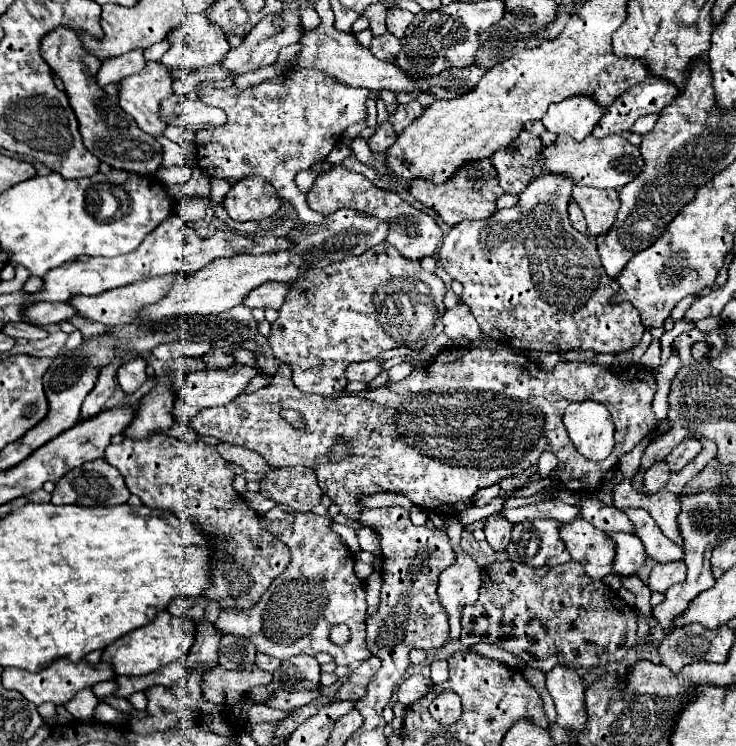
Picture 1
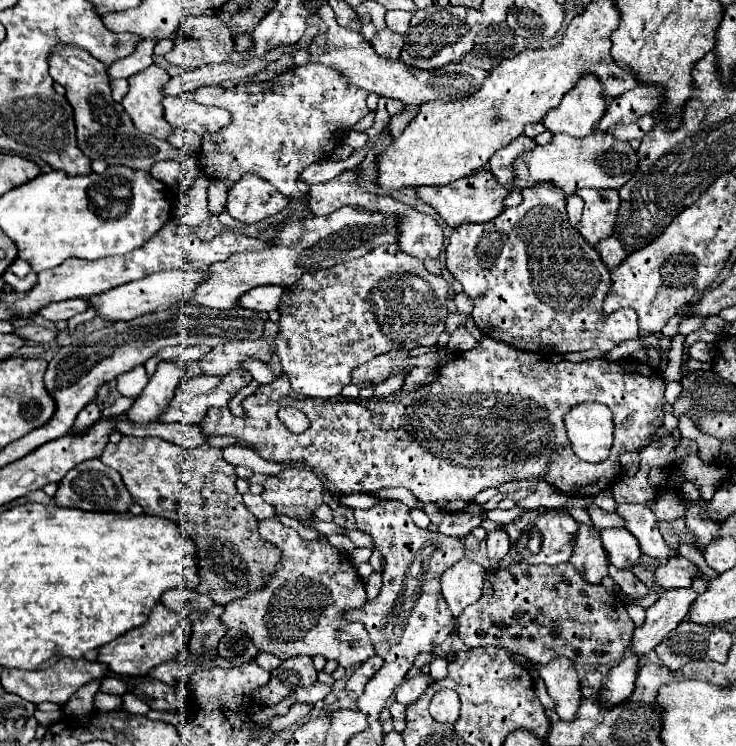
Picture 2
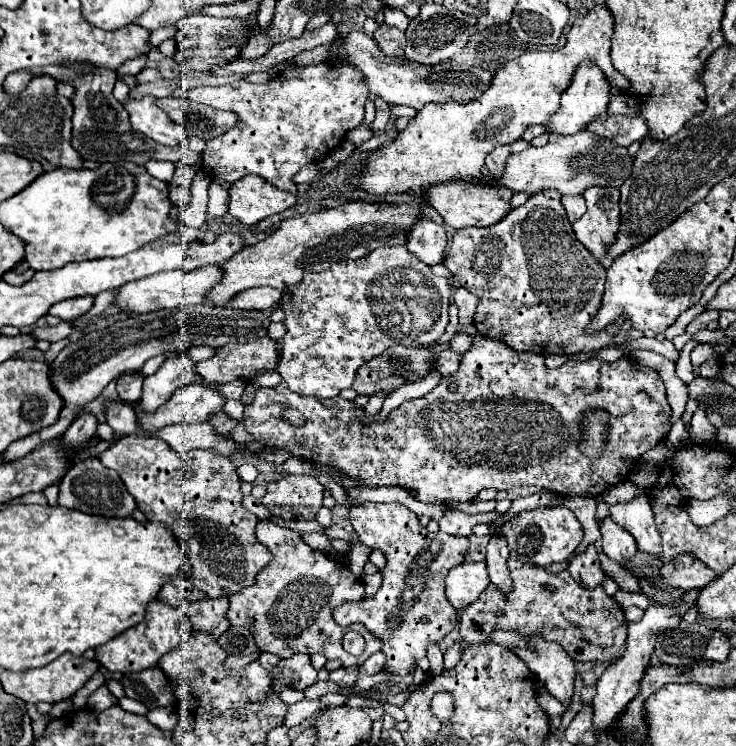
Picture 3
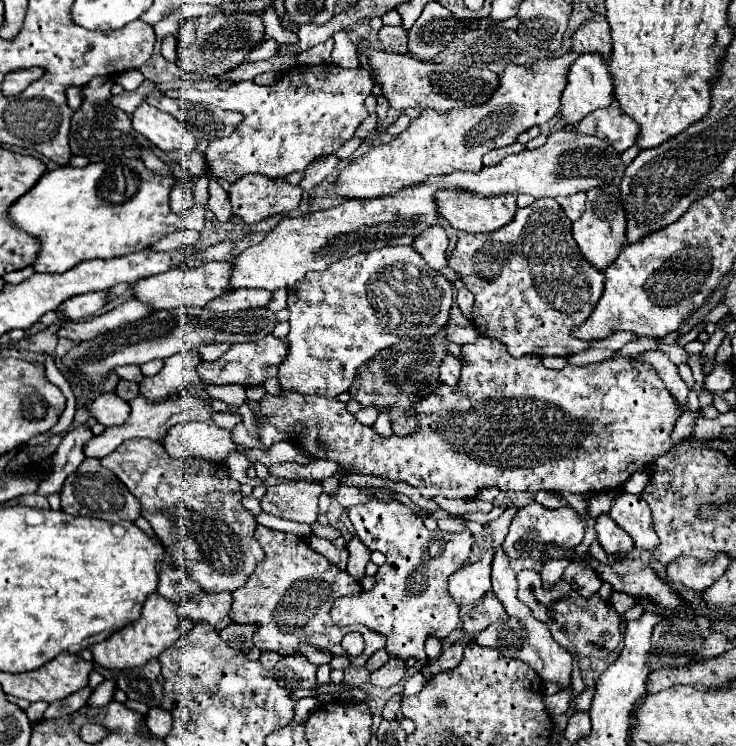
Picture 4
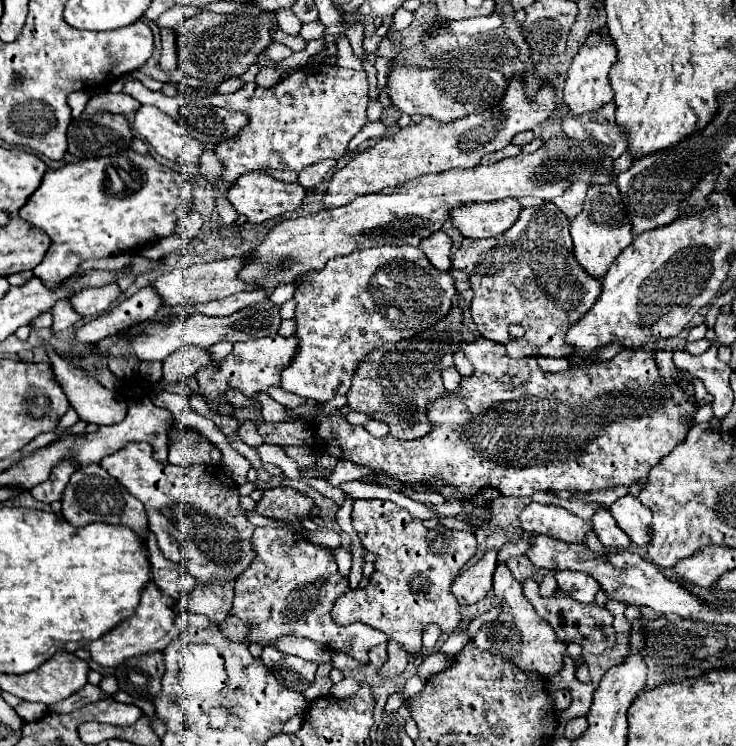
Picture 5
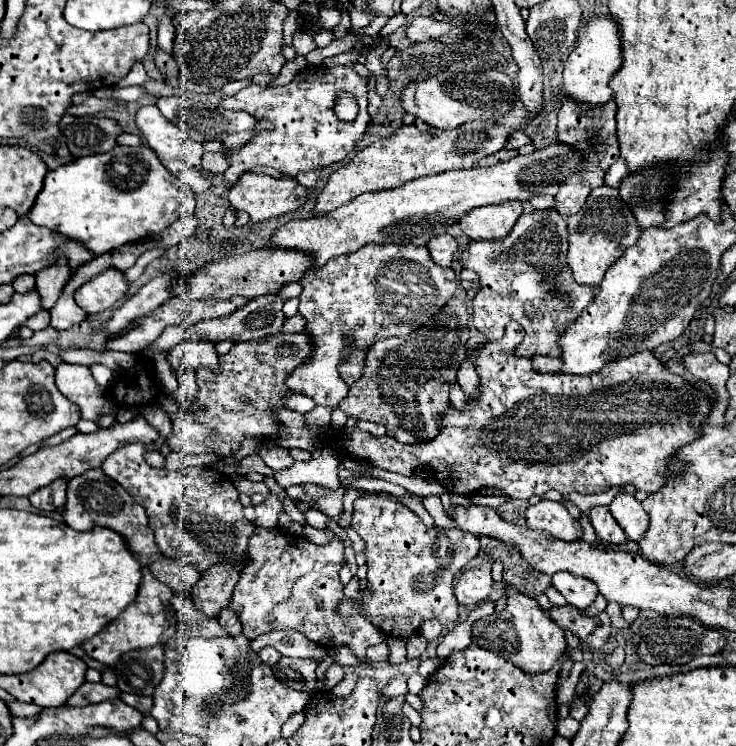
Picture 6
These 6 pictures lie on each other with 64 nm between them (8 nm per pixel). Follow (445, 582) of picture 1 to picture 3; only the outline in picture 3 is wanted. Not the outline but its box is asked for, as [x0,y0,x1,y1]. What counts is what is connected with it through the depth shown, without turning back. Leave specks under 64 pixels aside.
[446,562,488,610]

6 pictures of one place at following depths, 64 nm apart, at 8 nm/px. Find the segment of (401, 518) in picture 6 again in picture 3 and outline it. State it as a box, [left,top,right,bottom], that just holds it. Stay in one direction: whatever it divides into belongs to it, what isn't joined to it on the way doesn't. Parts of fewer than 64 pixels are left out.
[334,504,468,692]

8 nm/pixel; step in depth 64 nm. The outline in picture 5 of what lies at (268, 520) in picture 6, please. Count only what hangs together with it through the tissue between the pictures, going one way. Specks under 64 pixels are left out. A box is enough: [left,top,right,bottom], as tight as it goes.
[256,486,314,522]

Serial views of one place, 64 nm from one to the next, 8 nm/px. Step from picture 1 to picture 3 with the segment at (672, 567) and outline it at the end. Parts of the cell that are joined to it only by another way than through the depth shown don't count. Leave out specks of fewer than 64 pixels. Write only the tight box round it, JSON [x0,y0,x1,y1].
[660,554,718,590]

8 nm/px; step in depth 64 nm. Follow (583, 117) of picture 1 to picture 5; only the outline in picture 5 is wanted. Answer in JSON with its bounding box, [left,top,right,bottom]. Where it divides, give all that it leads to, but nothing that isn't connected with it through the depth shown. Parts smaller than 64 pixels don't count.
[564,28,616,114]

